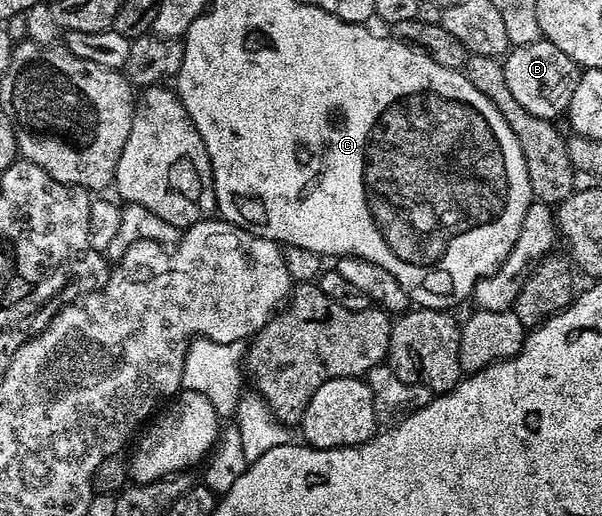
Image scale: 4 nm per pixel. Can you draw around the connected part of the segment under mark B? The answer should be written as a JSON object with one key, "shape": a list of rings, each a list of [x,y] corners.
{"shape":[[[532,42],[522,46],[513,46],[503,58],[507,87],[527,112],[535,116],[557,120],[564,115],[571,104],[571,96],[577,87],[579,67],[567,56],[567,52],[559,52],[555,44]]]}

